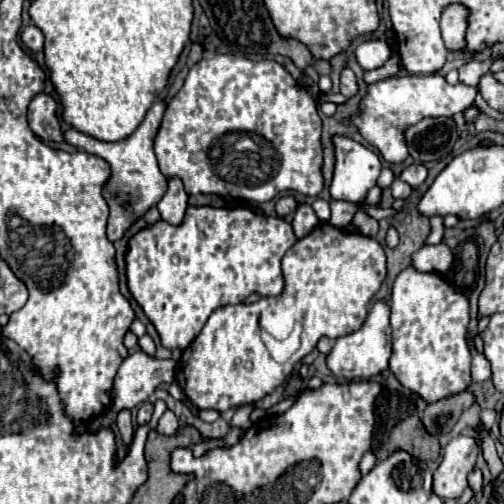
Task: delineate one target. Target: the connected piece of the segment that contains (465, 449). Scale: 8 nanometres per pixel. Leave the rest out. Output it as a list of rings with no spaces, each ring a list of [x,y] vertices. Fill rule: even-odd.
[[[456,435],[444,447],[444,457],[434,471],[432,489],[440,499],[458,499],[468,487],[466,475],[474,469],[480,445],[474,437]]]

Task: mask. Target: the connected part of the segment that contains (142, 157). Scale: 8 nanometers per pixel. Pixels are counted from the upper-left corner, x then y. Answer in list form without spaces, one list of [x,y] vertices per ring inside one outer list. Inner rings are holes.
[[[156,101],[144,121],[140,123],[140,127],[124,141],[116,141],[116,143],[106,143],[106,141],[98,141],[90,135],[84,135],[76,129],[68,129],[64,131],[64,141],[86,151],[86,153],[92,153],[96,157],[102,157],[108,161],[110,165],[110,179],[104,183],[102,187],[102,197],[104,201],[108,203],[108,209],[110,209],[110,215],[108,215],[108,239],[110,241],[118,241],[126,235],[126,231],[140,219],[144,217],[160,199],[162,195],[166,193],[168,189],[168,179],[160,173],[158,169],[158,161],[156,161],[156,155],[154,155],[154,135],[160,127],[160,119],[164,115],[164,109],[166,109],[166,103],[164,101]]]

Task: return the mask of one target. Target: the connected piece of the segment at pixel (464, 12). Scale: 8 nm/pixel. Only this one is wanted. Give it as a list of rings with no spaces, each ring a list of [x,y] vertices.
[[[450,3],[440,17],[440,33],[450,53],[466,51],[466,29],[468,29],[468,7],[462,3]]]

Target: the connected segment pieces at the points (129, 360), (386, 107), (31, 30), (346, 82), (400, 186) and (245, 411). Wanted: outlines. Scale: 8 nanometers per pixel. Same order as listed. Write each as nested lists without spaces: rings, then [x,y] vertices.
[[[134,351],[122,361],[114,377],[112,409],[120,413],[122,409],[132,409],[148,401],[160,383],[174,381],[174,369],[174,359],[160,361],[156,357],[148,357],[144,351]]]
[[[406,75],[406,77],[392,77],[380,83],[368,85],[366,95],[360,99],[360,111],[348,119],[346,125],[354,125],[360,135],[380,151],[386,163],[396,165],[408,157],[406,137],[404,133],[408,127],[416,125],[426,117],[454,117],[462,109],[474,103],[478,95],[478,87],[472,85],[450,85],[442,75]]]
[[[28,25],[28,27],[22,29],[22,43],[24,43],[30,51],[36,53],[36,51],[40,51],[42,45],[44,45],[44,35],[42,35],[42,31],[40,31],[38,27]]]
[[[344,67],[340,73],[340,93],[344,97],[352,97],[358,93],[358,83],[356,83],[356,77],[350,67]]]
[[[394,179],[390,189],[392,189],[392,197],[394,199],[406,199],[412,193],[412,187],[408,187],[408,183],[404,183],[400,179]]]
[[[246,403],[246,405],[238,407],[234,417],[232,417],[232,421],[230,421],[230,425],[232,427],[240,427],[240,429],[248,429],[250,427],[250,413],[252,413],[252,409],[254,409],[252,403]]]

